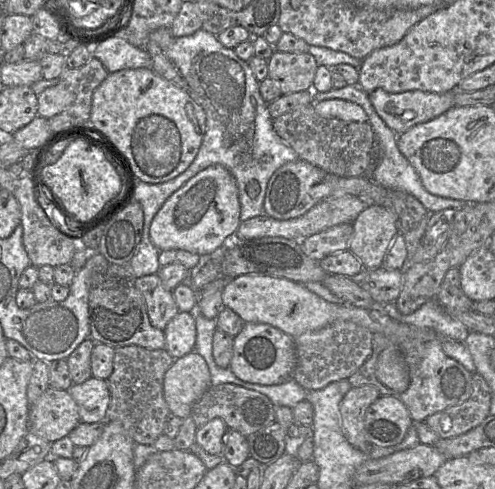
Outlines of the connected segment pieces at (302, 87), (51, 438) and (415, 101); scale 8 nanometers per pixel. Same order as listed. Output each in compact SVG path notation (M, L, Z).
M274 51L268 59L268 77L276 82L282 94L312 90L318 64L309 53Z
M48 387L30 404L29 432L50 443L68 436L80 422L78 405L68 390Z
M375 89L368 93L368 97L385 124L398 135L456 106L454 91L432 93L412 90L389 93Z

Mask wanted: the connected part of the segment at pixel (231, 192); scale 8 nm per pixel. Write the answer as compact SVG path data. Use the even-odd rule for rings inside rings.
M216 164L198 172L164 202L151 222L150 239L159 251L182 249L204 255L229 243L240 223L236 180Z

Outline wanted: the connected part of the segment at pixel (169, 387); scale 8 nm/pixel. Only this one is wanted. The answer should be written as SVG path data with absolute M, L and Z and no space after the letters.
M196 351L177 358L164 376L164 398L170 412L184 419L192 407L211 386L211 376L205 359Z

